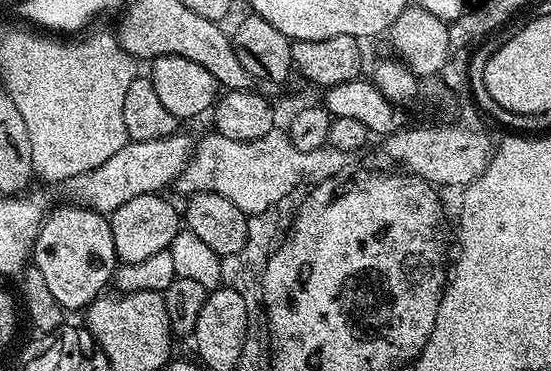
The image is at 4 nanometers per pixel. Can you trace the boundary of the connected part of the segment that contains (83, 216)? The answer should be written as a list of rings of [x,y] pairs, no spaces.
[[[66,203],[63,206],[63,209],[54,207],[47,212],[34,244],[32,265],[33,268],[40,271],[40,275],[44,275],[47,286],[52,290],[52,296],[56,299],[56,303],[62,305],[63,310],[78,309],[78,311],[82,311],[97,297],[103,296],[105,289],[102,288],[106,284],[108,286],[111,284],[119,259],[116,255],[116,247],[112,243],[112,227],[107,214],[98,213],[94,209],[83,209],[81,205],[73,203]]]

